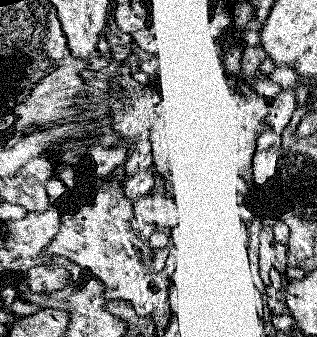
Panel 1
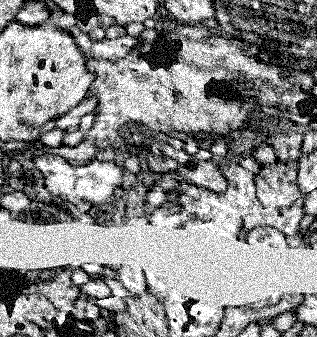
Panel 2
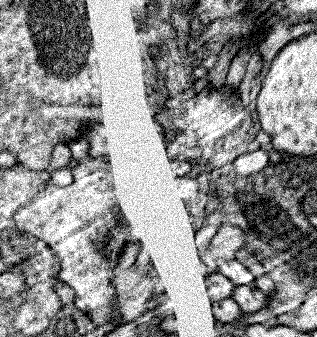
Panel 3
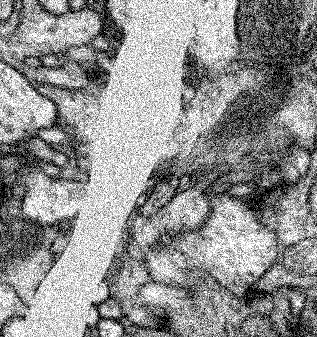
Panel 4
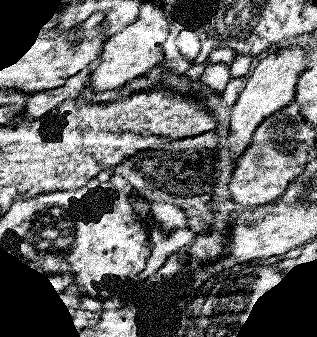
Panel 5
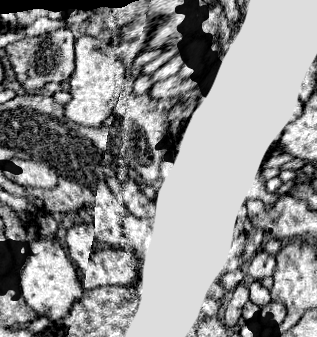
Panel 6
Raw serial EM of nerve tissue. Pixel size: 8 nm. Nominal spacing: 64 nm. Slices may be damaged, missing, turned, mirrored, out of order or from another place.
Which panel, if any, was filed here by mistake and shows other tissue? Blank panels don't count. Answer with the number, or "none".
5

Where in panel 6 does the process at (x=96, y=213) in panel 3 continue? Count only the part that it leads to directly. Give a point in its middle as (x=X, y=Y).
(x=50, y=282)

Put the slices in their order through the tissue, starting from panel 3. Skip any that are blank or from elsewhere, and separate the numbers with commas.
3, 1, 2, 4, 6

